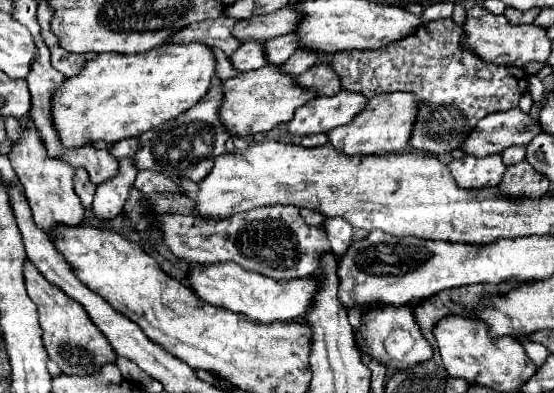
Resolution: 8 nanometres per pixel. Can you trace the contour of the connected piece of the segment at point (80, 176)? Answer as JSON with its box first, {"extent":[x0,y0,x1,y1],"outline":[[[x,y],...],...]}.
{"extent":[73,169,95,209],"outline":[[[75,169],[73,183],[75,183],[75,193],[79,195],[83,207],[85,207],[85,209],[91,209],[93,195],[95,195],[95,185],[91,185],[91,183],[87,181],[87,173],[83,173],[83,169]]]}

